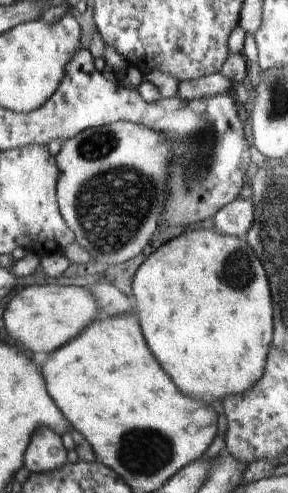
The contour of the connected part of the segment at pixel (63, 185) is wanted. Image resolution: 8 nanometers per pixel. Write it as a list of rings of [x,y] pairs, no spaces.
[[[122,120],[76,134],[74,138],[63,142],[54,158],[59,174],[56,198],[60,214],[72,230],[74,240],[89,253],[91,260],[114,266],[140,254],[154,236],[160,224],[160,210],[168,200],[166,176],[170,162],[170,142],[167,142],[167,137],[142,124]]]

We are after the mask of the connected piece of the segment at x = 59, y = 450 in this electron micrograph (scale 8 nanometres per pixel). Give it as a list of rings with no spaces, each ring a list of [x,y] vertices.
[[[43,426],[36,430],[30,438],[24,465],[31,473],[52,472],[67,463],[67,449],[62,443],[61,436],[54,434],[54,430]]]

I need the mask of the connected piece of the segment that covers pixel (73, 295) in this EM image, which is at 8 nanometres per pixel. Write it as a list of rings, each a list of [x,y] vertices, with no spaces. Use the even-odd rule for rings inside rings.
[[[34,285],[20,287],[10,298],[3,314],[6,330],[29,352],[43,358],[80,336],[100,316],[96,298],[88,287],[75,285]]]

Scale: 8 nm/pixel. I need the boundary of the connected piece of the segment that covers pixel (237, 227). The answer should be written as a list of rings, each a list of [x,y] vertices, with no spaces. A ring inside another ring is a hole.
[[[249,194],[235,198],[230,204],[220,208],[213,217],[214,228],[220,230],[222,234],[245,238],[254,222],[254,206]]]

